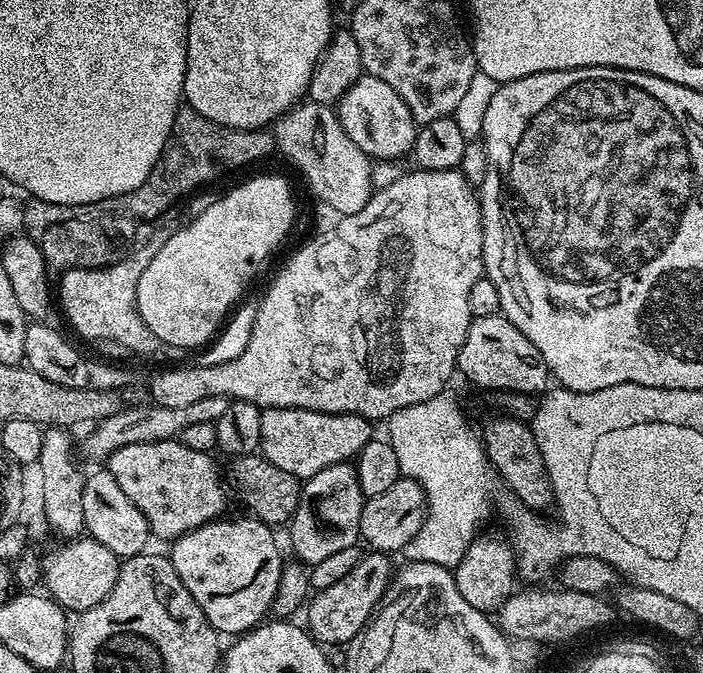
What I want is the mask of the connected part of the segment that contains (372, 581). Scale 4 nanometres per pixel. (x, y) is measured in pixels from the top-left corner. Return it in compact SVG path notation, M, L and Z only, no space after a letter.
M369 551L361 555L359 562L344 578L324 590L317 591L307 605L307 629L312 638L323 645L344 644L347 640L355 641L366 628L371 616L375 614L388 583L393 583L394 567L387 555L382 552Z

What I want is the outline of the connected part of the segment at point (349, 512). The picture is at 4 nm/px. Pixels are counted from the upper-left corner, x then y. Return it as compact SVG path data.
M351 463L331 464L307 477L300 490L300 501L292 515L292 548L305 565L326 563L332 555L347 547L357 547L360 519L366 497L359 485L359 474Z

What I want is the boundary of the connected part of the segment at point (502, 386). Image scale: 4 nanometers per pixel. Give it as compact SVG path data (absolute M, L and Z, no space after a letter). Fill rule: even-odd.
M494 314L473 317L466 342L459 352L457 369L472 383L489 391L518 391L537 395L547 389L550 373L538 348L507 317Z

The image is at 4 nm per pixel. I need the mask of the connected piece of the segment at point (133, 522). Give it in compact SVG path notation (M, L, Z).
M100 470L85 479L80 497L80 511L87 535L102 542L116 556L121 558L139 556L147 549L144 547L148 544L148 536L150 537L148 520L130 498L130 494L126 494L126 490L118 486L114 474Z

